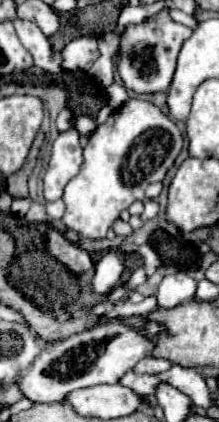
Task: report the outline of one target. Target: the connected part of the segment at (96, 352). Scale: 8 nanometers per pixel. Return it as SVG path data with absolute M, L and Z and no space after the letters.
M145 320L141 328L129 326L125 322L109 322L93 330L69 336L61 342L47 344L47 348L33 362L31 370L17 380L27 398L37 404L61 402L69 392L79 388L89 388L95 384L115 384L131 370L141 358L151 356L157 346L157 338L167 332L167 328L157 320Z

